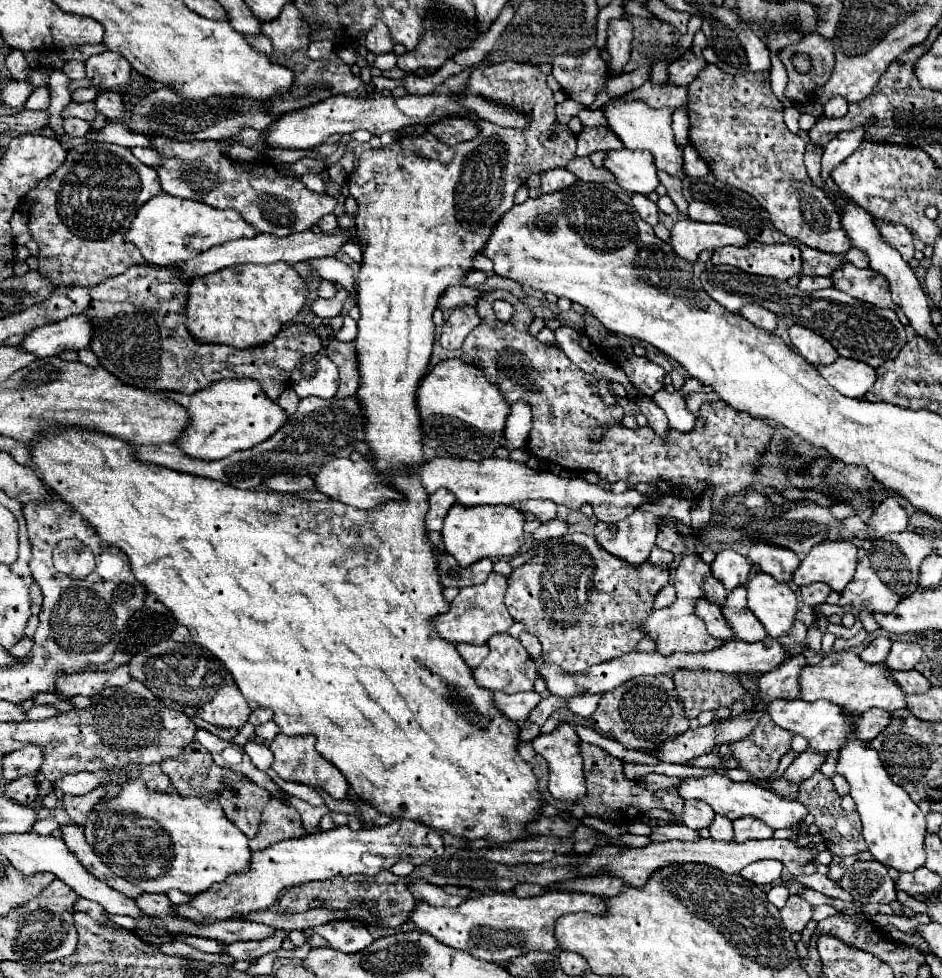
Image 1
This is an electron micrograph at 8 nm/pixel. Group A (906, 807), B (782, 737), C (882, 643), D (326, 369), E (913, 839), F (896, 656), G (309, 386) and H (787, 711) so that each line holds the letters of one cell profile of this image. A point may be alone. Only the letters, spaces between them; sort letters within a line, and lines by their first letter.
A E
B
C
D G
F
H

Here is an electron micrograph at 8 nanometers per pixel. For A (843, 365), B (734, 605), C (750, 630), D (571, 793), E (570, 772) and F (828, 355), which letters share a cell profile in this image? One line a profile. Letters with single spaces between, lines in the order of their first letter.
A
B C
D E
F

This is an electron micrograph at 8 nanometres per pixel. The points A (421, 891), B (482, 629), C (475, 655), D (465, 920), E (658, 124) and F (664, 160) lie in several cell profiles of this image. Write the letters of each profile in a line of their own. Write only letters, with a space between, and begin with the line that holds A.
A
B
C
D
E F

